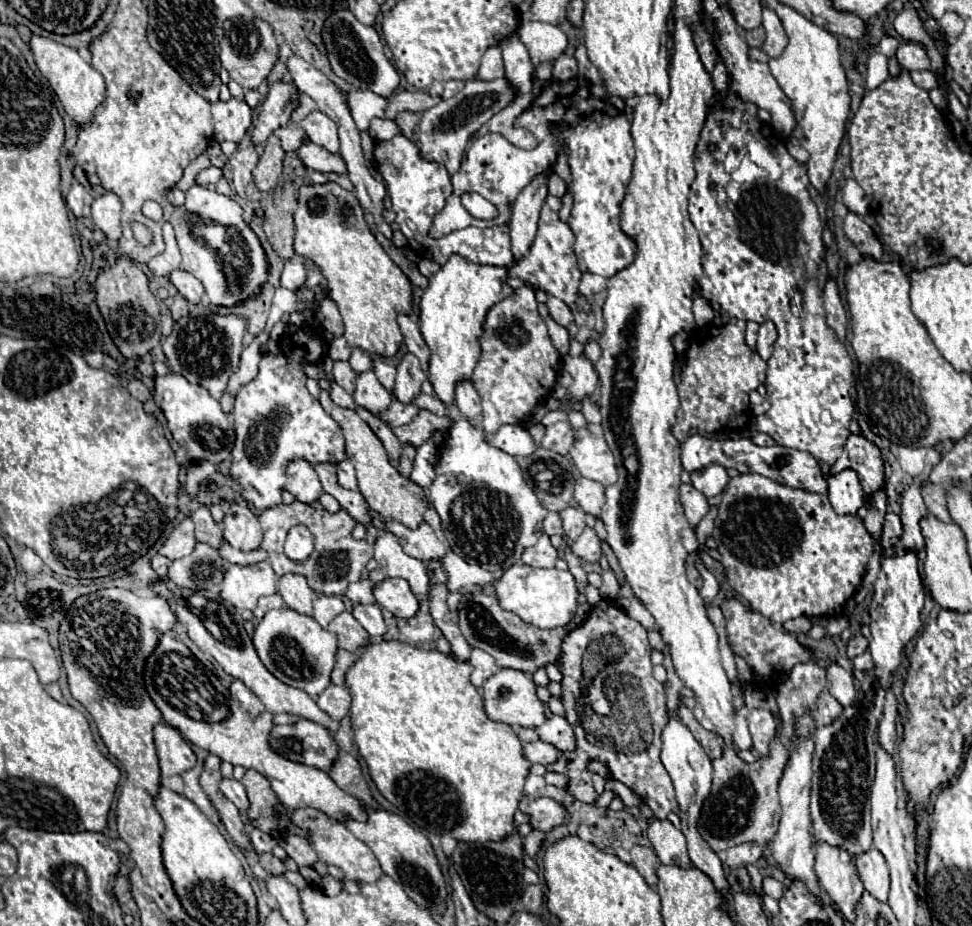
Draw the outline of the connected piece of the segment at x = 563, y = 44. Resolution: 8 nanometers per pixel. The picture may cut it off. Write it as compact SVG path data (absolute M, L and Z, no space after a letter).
M521 21L517 29L519 37L527 37L527 51L531 57L531 63L537 67L547 61L555 61L559 55L567 51L567 35L557 27L549 23L537 23L537 21Z

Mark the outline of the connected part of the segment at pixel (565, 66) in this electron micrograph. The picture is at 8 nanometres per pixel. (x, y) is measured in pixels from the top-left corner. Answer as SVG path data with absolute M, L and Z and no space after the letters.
M563 55L553 65L553 79L555 81L569 81L577 77L577 61L571 55Z

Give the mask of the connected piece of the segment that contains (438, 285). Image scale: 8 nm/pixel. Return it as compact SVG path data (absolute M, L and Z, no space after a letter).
M451 255L447 263L429 279L429 287L421 297L419 329L425 343L431 349L429 361L429 381L435 387L435 395L451 407L455 397L455 385L463 377L471 377L479 355L479 337L483 333L483 323L487 311L513 295L513 287L507 283L509 267L491 267L465 261L461 255Z

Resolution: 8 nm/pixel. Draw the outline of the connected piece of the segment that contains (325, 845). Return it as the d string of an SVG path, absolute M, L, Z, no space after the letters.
M297 809L293 811L293 821L295 825L311 831L311 845L317 851L319 859L327 865L339 867L345 879L351 879L355 883L375 883L383 875L383 869L377 857L373 855L373 851L363 841L359 841L345 825L331 821L327 815L319 813L317 809Z

